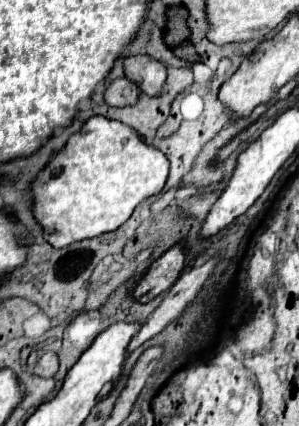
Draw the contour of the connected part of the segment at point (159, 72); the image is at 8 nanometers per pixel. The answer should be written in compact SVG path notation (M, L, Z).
M128 56L124 60L126 78L138 84L138 88L150 96L156 96L166 78L166 66L152 56Z

